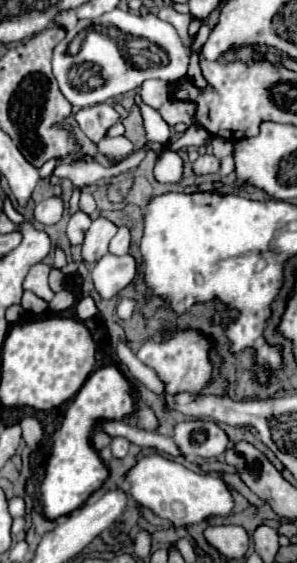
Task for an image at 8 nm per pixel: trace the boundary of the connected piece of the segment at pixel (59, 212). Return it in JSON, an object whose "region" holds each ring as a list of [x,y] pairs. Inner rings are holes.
{"region":[[[47,198],[35,206],[35,218],[41,224],[57,224],[65,214],[65,204],[61,198]]]}

